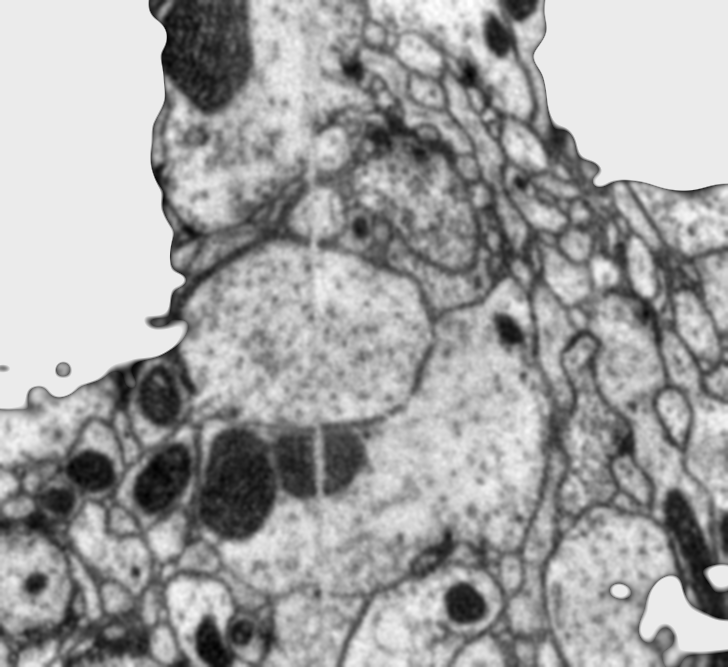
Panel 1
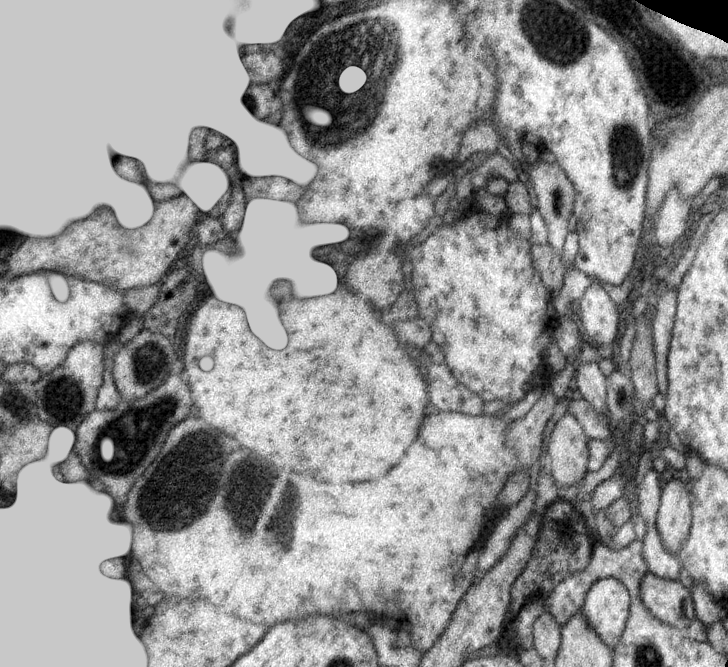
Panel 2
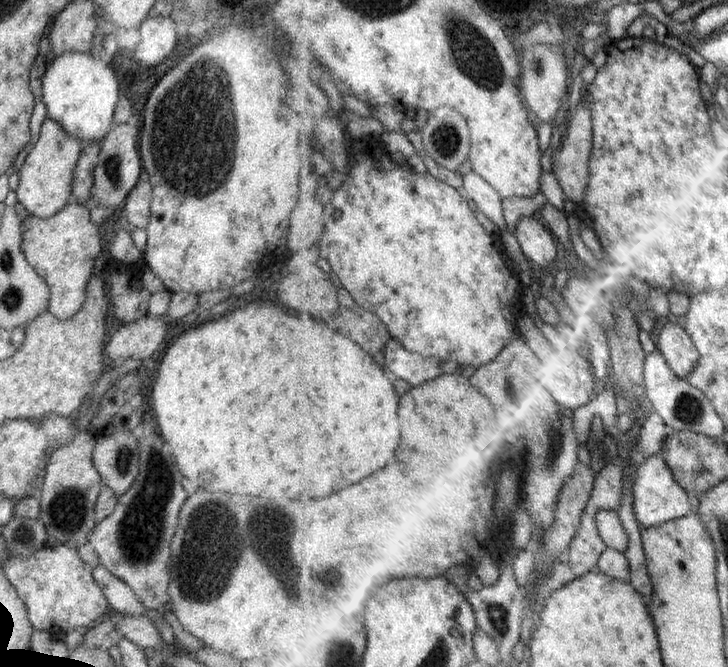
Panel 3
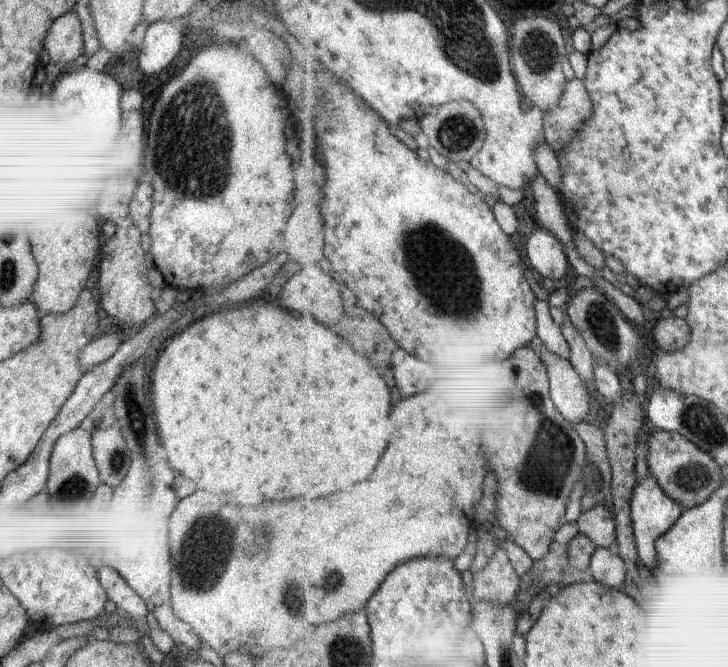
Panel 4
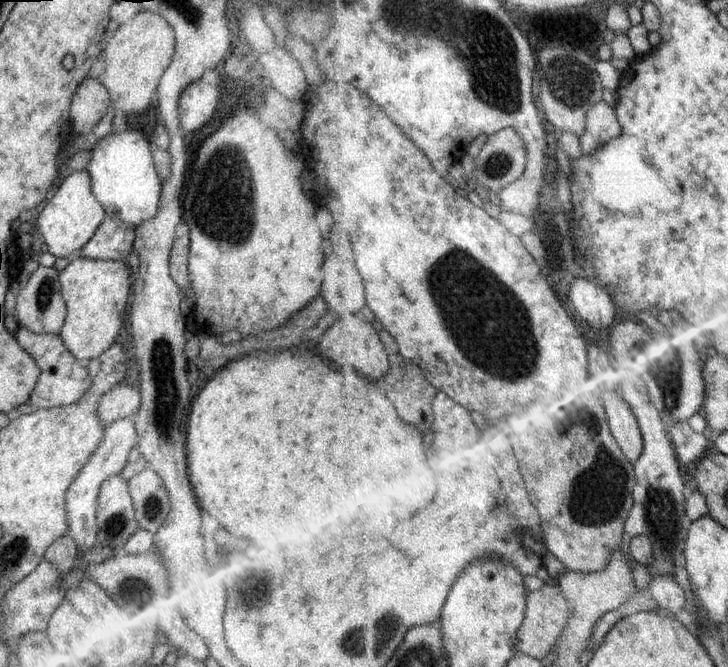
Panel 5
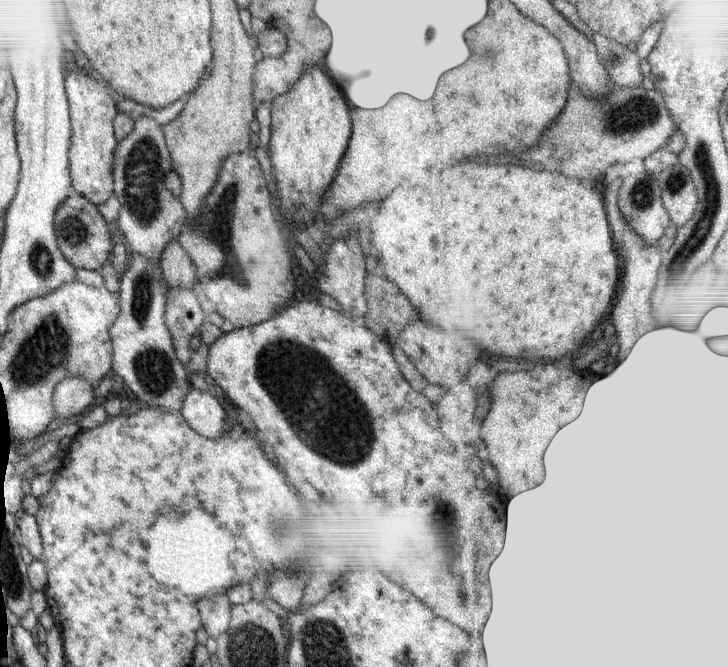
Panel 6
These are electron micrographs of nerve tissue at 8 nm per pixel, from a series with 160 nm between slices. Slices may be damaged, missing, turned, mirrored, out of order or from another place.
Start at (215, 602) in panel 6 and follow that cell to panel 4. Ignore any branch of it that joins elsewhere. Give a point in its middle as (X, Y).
(562, 125)

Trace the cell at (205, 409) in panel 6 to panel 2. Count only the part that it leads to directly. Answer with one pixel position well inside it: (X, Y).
(600, 316)

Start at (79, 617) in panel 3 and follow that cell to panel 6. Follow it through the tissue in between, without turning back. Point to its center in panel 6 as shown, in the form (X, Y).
(693, 62)

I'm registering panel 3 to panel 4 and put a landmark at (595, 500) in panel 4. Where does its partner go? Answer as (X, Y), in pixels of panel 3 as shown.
(599, 496)

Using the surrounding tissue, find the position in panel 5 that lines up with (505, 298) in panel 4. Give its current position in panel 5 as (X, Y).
(544, 335)

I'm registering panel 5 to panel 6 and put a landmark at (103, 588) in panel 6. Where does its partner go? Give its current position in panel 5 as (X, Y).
(709, 146)

